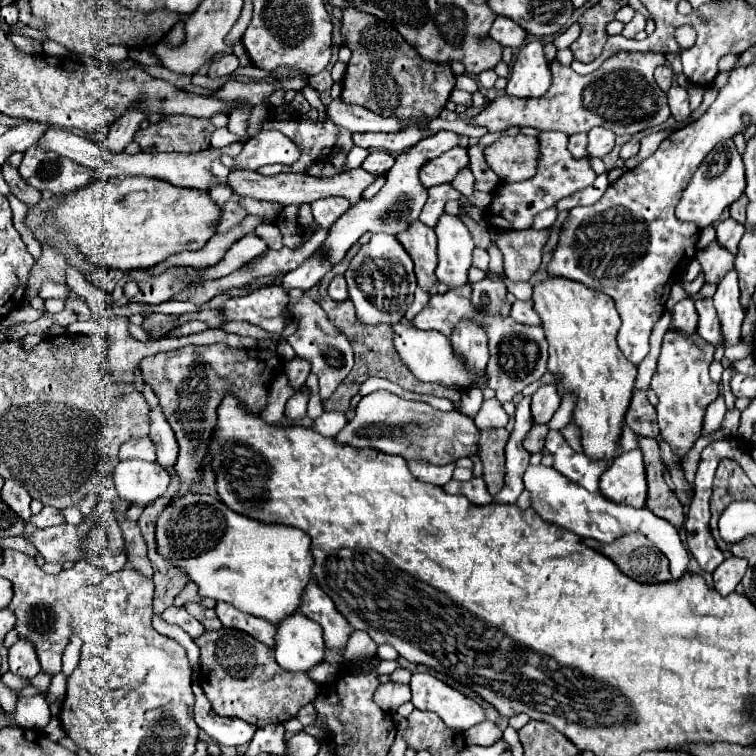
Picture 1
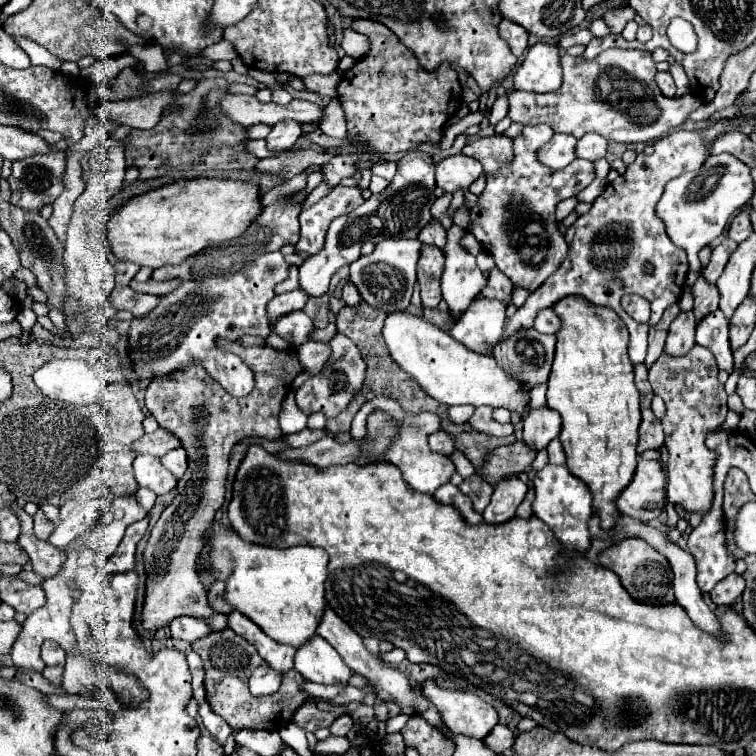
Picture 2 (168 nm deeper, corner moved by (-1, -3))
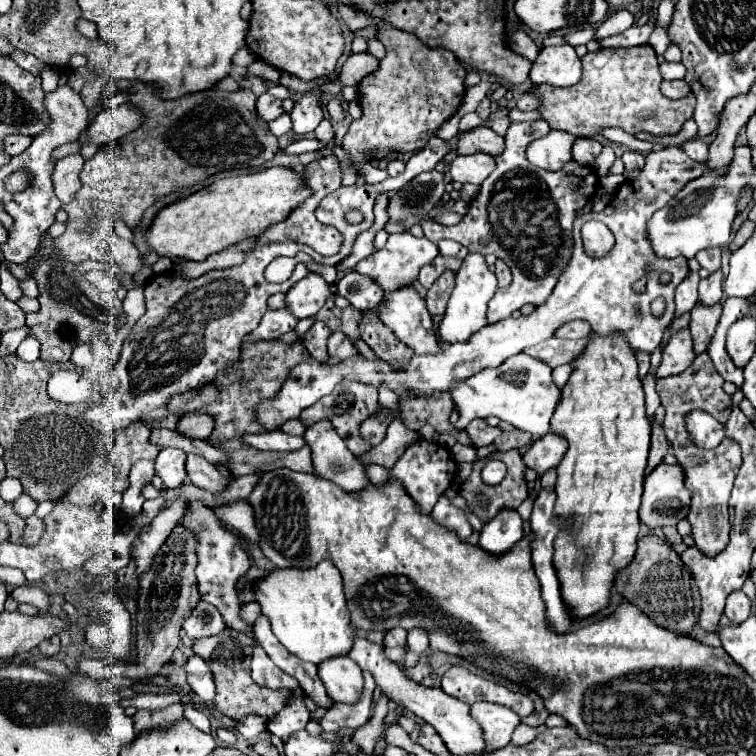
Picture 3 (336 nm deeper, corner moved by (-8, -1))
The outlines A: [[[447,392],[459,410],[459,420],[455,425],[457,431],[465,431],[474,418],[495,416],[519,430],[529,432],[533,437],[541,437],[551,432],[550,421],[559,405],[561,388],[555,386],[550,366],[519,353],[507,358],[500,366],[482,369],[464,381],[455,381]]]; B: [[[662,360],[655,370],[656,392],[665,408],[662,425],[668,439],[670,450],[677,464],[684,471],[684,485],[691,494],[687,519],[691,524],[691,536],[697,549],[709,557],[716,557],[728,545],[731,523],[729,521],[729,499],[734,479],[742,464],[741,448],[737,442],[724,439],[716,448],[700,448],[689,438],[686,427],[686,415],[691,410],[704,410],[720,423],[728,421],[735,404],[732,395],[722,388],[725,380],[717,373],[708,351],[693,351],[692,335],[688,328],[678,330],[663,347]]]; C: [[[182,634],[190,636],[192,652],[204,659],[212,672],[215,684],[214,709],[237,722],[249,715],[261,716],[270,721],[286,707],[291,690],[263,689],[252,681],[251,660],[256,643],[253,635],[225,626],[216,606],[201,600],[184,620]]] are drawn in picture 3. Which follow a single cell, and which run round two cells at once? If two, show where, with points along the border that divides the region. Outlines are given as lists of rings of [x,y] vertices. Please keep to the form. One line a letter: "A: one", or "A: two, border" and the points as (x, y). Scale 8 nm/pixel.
A: one
B: two, border (697, 353), (694, 359), (678, 373), (657, 377)
C: two, border (226, 627), (213, 635), (199, 637), (191, 642)

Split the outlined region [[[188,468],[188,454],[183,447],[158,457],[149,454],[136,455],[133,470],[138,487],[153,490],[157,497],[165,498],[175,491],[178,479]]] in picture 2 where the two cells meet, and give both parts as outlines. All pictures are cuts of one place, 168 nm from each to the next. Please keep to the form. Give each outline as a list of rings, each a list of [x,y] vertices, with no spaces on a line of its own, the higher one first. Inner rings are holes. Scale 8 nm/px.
[[[183,447],[167,452],[161,457],[161,461],[165,468],[169,469],[169,472],[172,472],[173,476],[178,479],[185,475],[188,468],[188,454]]]
[[[149,454],[136,455],[133,470],[138,487],[153,490],[157,497],[165,498],[177,487],[178,478],[165,468],[161,457]]]

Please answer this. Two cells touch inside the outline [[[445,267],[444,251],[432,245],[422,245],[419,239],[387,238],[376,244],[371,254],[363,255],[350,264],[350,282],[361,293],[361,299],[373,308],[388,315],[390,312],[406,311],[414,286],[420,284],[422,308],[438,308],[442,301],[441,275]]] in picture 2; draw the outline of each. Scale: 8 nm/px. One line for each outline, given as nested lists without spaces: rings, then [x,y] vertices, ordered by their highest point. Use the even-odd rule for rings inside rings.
[[[387,238],[376,244],[371,254],[363,255],[350,264],[350,282],[361,293],[361,299],[373,308],[387,315],[390,312],[406,311],[418,281],[416,273],[421,249],[419,239]]]
[[[422,245],[421,257],[417,265],[420,284],[420,305],[422,308],[438,308],[442,301],[441,275],[445,267],[444,251],[432,245]]]

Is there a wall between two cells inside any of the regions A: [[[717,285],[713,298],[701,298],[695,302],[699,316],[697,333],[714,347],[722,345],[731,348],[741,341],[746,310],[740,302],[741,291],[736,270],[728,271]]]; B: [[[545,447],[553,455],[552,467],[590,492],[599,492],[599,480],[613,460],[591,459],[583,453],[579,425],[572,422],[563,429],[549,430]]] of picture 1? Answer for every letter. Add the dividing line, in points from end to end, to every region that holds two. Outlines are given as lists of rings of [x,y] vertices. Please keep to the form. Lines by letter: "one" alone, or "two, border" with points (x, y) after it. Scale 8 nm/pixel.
A: two, border (713, 298), (713, 307), (719, 321), (721, 344)
B: two, border (559, 430), (570, 446), (582, 452)

